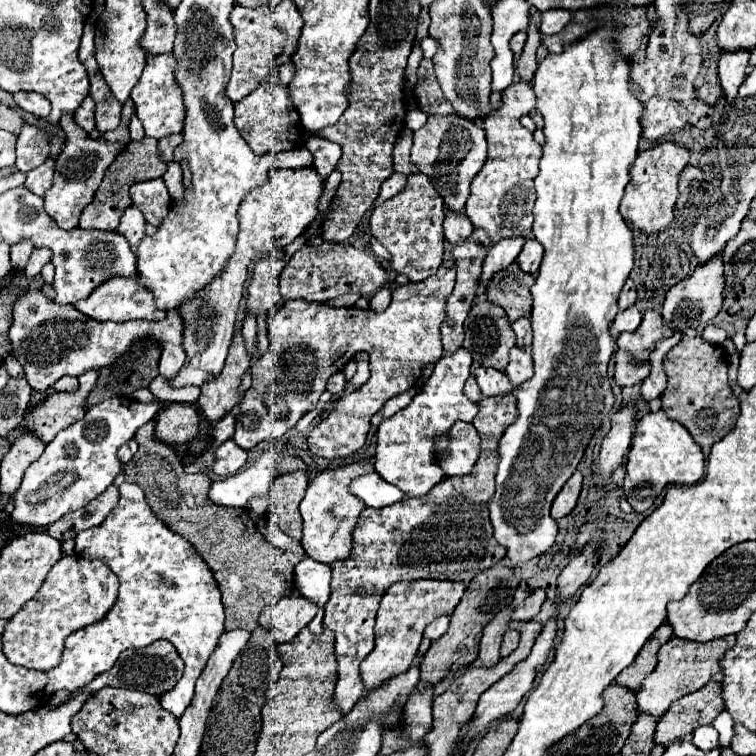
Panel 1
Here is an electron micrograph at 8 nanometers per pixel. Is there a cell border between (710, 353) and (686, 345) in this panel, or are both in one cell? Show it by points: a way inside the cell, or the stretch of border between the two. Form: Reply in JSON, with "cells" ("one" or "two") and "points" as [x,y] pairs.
{"cells":"one","points":[[697,354]]}

